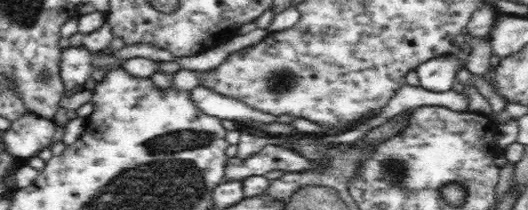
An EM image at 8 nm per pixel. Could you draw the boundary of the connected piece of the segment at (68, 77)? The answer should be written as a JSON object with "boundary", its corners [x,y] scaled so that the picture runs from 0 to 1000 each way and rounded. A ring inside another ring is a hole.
{"boundary":[[[157,214],[148,224],[133,219],[116,238],[112,300],[114,367],[123,405],[123,433],[157,414],[161,386],[172,362],[178,333],[174,248]]]}

